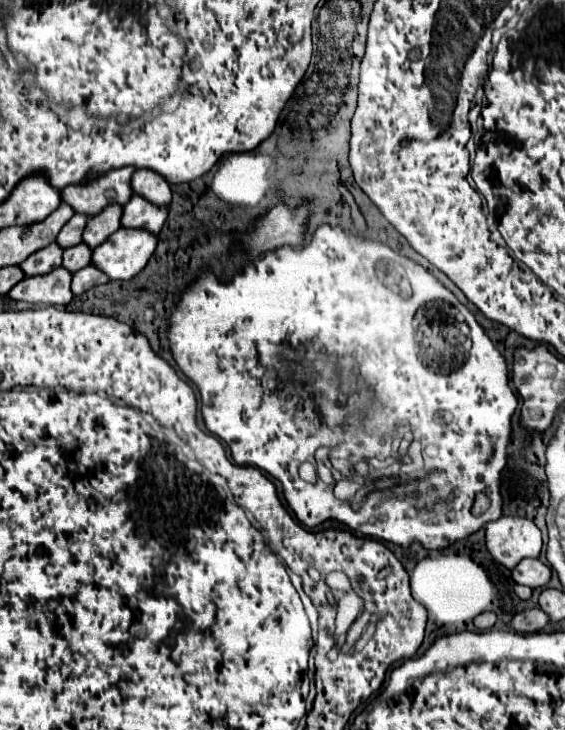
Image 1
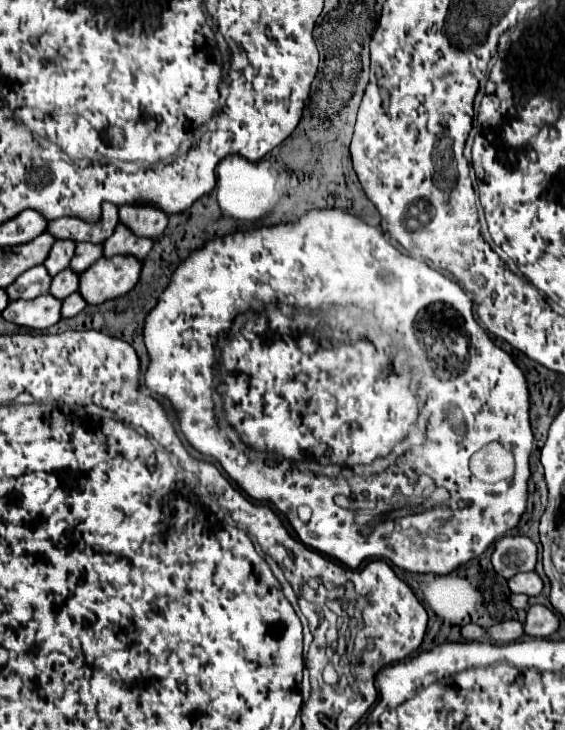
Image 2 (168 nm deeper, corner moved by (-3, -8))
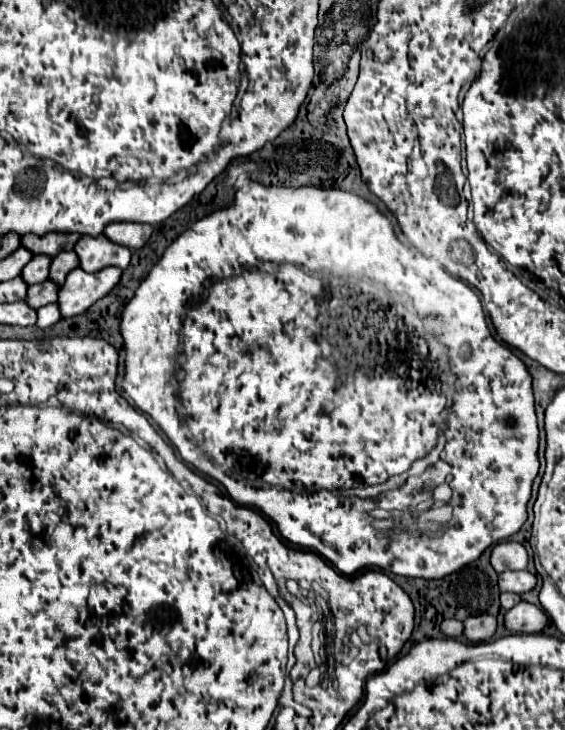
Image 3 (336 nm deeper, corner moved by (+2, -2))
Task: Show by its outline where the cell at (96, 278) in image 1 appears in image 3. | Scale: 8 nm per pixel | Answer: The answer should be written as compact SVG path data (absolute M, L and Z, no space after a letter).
M51 303L39 309L39 317L37 317L37 327L49 327L55 325L61 319L61 311L59 311L59 303Z

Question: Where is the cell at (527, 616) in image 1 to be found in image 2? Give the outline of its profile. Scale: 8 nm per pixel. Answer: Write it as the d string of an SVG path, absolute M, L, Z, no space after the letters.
M502 621L492 627L486 627L484 631L496 643L510 643L516 641L520 635L524 635L524 627L520 621Z

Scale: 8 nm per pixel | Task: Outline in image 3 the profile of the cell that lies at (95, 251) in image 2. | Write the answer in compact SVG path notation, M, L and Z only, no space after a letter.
M65 251L65 253L59 253L57 257L53 257L53 263L51 263L51 271L49 271L49 279L57 281L59 285L65 283L65 277L71 269L75 269L79 265L79 259L77 259L77 253L75 251Z

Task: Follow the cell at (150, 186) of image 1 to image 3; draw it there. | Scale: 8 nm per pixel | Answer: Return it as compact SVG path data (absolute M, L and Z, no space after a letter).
M109 223L105 227L105 235L111 241L117 241L119 245L125 245L129 249L141 249L151 233L153 227L147 223Z

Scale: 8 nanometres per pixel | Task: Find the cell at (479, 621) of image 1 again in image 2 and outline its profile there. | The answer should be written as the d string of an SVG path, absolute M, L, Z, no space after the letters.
M470 623L470 625L464 625L464 627L460 629L460 635L462 635L466 641L480 641L480 639L484 637L484 631L482 631L482 627Z

